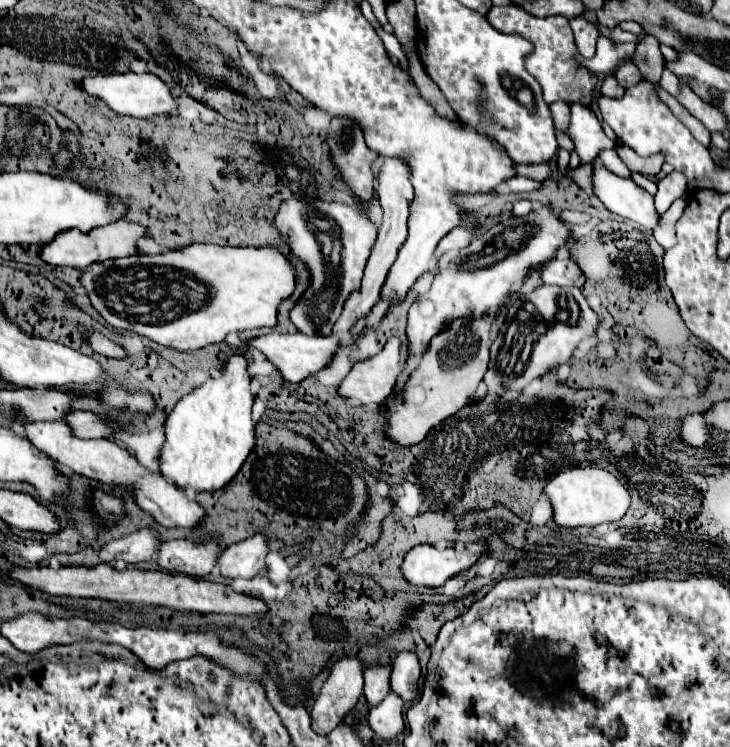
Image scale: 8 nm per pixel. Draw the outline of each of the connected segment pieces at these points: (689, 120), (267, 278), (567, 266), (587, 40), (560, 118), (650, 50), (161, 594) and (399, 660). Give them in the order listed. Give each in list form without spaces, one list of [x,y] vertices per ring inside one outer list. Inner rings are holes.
[[[658,85],[658,97],[662,97],[662,101],[664,103],[668,103],[668,107],[674,111],[674,115],[686,125],[686,127],[690,127],[690,133],[702,143],[702,145],[710,145],[710,131],[696,119],[696,117],[692,117],[668,91],[664,91],[660,85]]]
[[[194,243],[180,251],[164,255],[134,255],[126,259],[110,259],[94,263],[82,275],[92,305],[116,329],[136,331],[160,345],[180,351],[196,351],[212,343],[220,343],[228,333],[276,327],[278,309],[296,287],[296,267],[274,247],[220,247]]]
[[[558,257],[550,263],[546,263],[540,271],[540,279],[548,285],[560,285],[560,287],[582,287],[584,285],[584,273],[570,257]]]
[[[582,15],[582,17],[576,17],[576,19],[570,19],[570,25],[572,25],[574,37],[576,37],[578,51],[584,57],[592,57],[596,53],[596,39],[600,35],[596,31],[596,25],[592,23],[592,19],[584,19],[584,15]]]
[[[556,101],[556,103],[550,105],[550,109],[552,109],[552,113],[554,113],[556,129],[562,131],[562,133],[566,133],[568,123],[570,123],[570,107],[568,107],[566,103],[562,103],[562,101]]]
[[[645,35],[634,54],[634,64],[645,80],[658,83],[665,68],[660,43],[652,35]]]
[[[100,563],[96,567],[12,567],[10,573],[14,579],[22,581],[24,585],[50,593],[50,595],[66,595],[66,597],[98,597],[108,601],[132,603],[132,605],[164,605],[176,611],[198,611],[198,613],[232,613],[232,615],[252,615],[252,613],[266,613],[266,605],[260,599],[246,597],[236,593],[230,585],[212,583],[204,579],[194,579],[180,573],[166,573],[166,571],[140,571],[140,569],[124,569],[116,571],[108,563]]]
[[[400,651],[392,663],[390,689],[408,703],[418,693],[418,679],[420,679],[418,657],[412,651]]]

